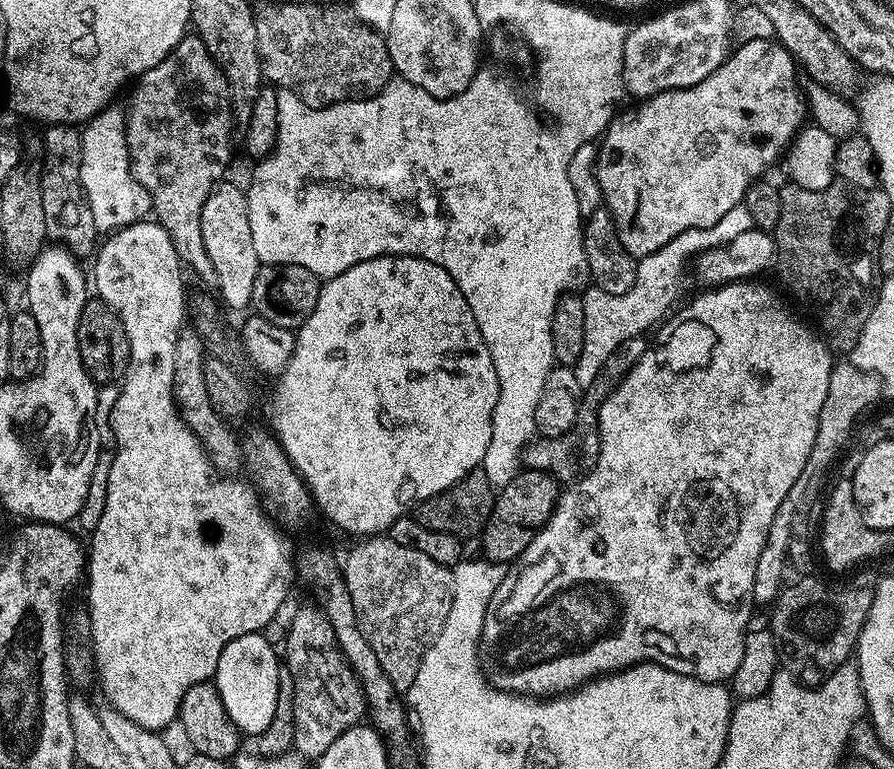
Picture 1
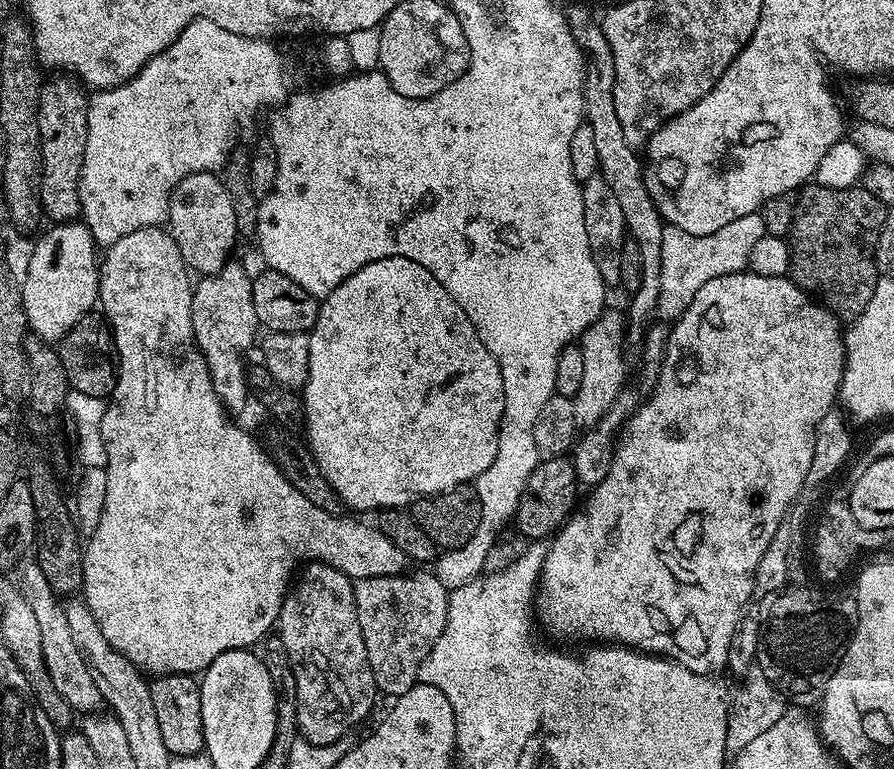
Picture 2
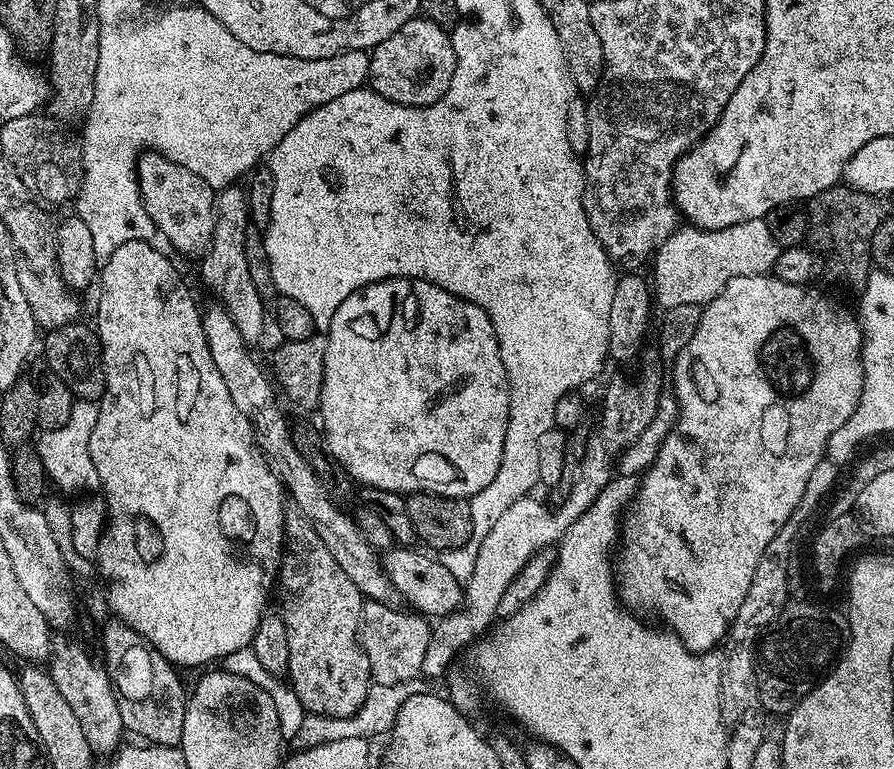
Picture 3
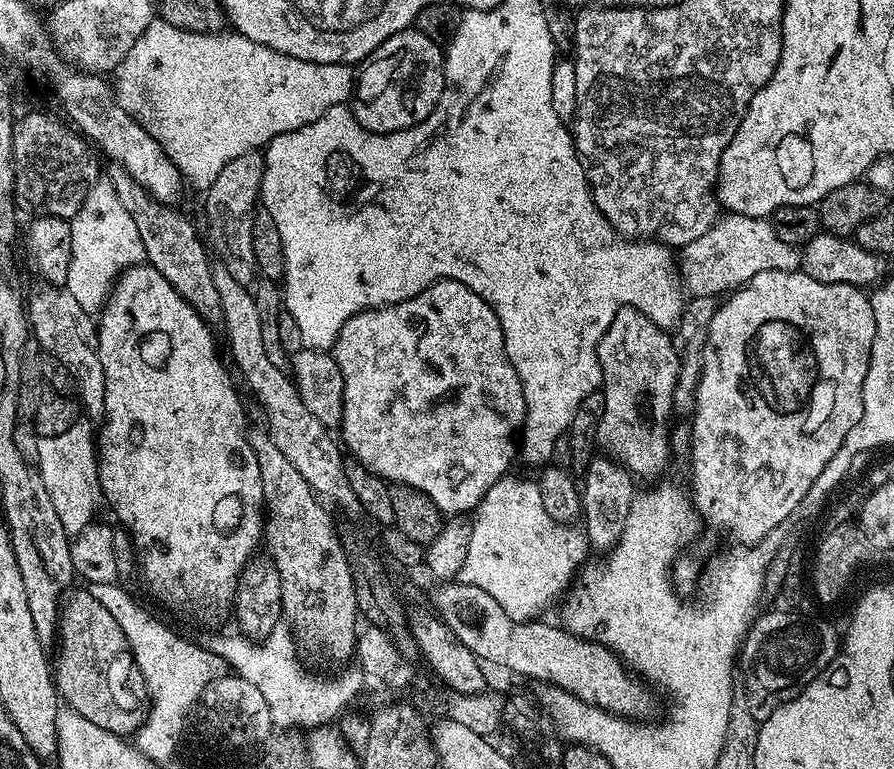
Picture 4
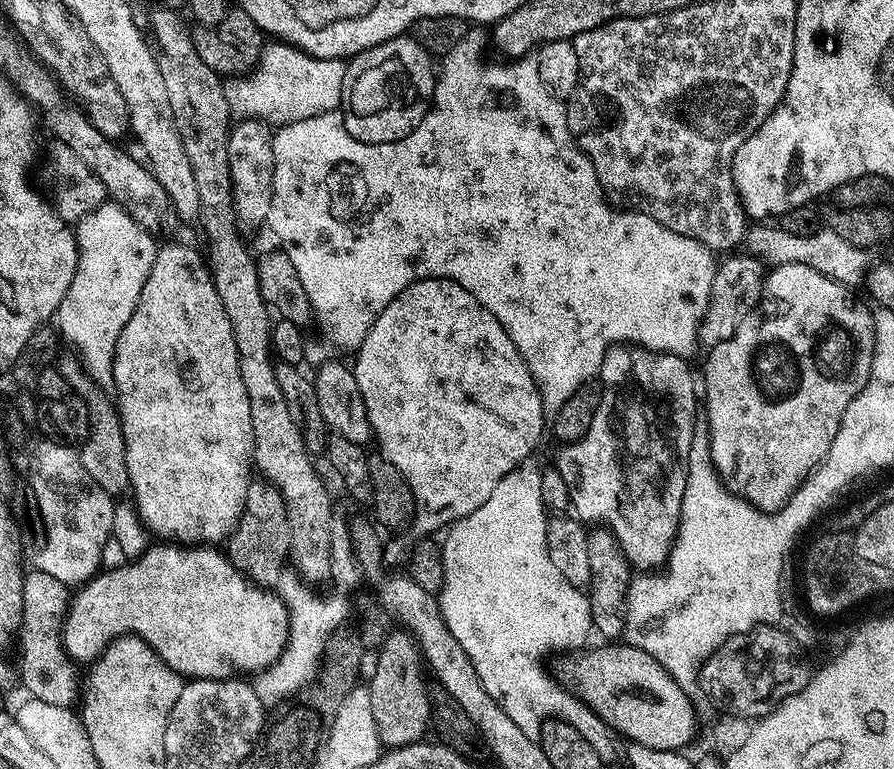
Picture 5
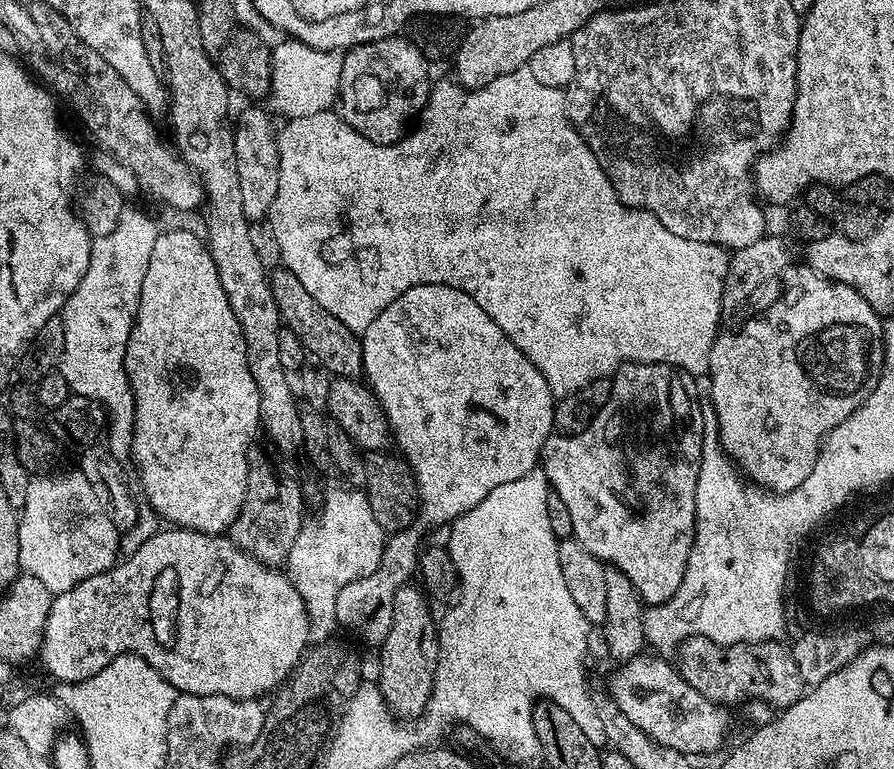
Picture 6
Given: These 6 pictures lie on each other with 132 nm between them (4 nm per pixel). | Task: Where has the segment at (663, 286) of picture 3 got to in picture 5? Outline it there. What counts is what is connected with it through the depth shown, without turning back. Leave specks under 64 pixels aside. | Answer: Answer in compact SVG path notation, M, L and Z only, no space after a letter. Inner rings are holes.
M760 222L752 227L749 227L746 232L747 255L765 265L801 264L810 266L810 270L818 270L818 274L826 274L834 282L849 286L856 286L856 283L859 285L865 279L865 273L870 267L870 257L867 253L858 246L850 246L846 242L846 238L841 238L831 226L822 226L814 234L802 234L801 236L786 234L786 230L768 222Z

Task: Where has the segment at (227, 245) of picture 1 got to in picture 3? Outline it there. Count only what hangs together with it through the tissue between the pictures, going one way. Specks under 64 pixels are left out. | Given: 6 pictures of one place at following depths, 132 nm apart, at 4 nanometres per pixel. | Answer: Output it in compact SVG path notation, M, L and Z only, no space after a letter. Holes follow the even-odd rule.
M141 151L136 161L136 181L146 214L154 222L157 233L168 239L172 248L184 256L203 257L210 246L216 221L217 193L198 174L190 174L185 164L167 160L160 152Z

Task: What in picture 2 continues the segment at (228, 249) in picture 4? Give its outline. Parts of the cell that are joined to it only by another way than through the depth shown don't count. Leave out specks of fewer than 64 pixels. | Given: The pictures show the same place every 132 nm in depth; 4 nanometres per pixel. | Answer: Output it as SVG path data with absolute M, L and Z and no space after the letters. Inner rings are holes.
M236 258L229 259L228 263L222 266L222 270L218 270L214 274L209 276L200 276L195 281L192 290L192 329L194 330L194 338L196 339L196 345L198 350L202 354L202 358L206 358L206 366L210 370L210 382L214 386L214 394L218 394L218 398L225 404L233 413L240 412L248 404L248 396L250 400L250 380L246 375L246 368L244 372L244 351L251 346L256 340L256 332L258 333L258 325L256 323L256 315L254 314L254 298L252 297L252 276L250 272L247 272L242 265L236 261Z

